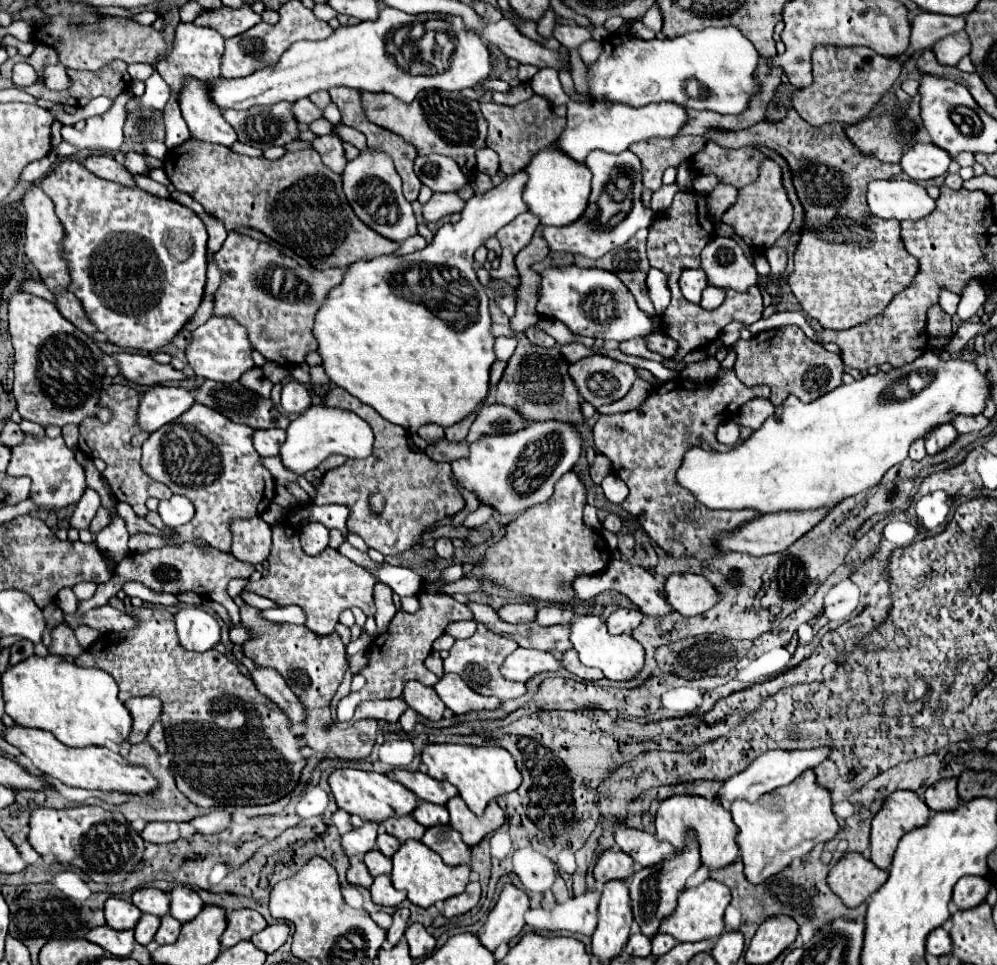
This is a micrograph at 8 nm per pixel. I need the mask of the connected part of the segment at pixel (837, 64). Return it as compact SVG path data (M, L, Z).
M819 46L813 52L813 84L795 92L793 108L813 126L833 120L855 124L867 116L875 102L893 86L899 72L901 64L897 58L883 58L865 46Z

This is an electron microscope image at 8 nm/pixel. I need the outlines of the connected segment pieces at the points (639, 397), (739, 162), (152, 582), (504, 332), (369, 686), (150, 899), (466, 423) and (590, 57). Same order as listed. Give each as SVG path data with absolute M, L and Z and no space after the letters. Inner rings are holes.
M637 378L635 384L631 386L631 392L629 392L623 400L605 406L605 408L601 408L599 412L601 412L601 414L617 414L617 412L629 412L629 410L635 410L635 408L647 398L649 390L651 390L651 384L647 384L647 382L643 382L643 380Z
M709 140L705 144L705 148L699 150L689 162L691 162L691 168L697 174L715 174L721 182L731 184L731 186L735 186L739 190L739 188L743 188L747 184L753 184L759 178L759 164L763 160L767 160L767 156L761 150L757 150L755 146L743 146L743 148L733 150L733 148L723 148L723 146Z
M185 542L179 548L175 548L175 546L163 546L159 550L149 550L145 554L129 554L129 556L125 556L119 562L117 572L113 574L113 578L109 582L99 584L97 592L89 600L79 602L75 614L83 616L91 608L99 608L99 606L107 604L107 600L111 596L115 596L125 582L141 582L141 584L145 584L147 588L151 588L155 592L179 594L179 592L185 592L185 590L193 590L193 592L197 592L203 598L215 600L215 602L219 602L227 610L231 626L233 626L233 624L239 624L239 608L233 602L233 598L227 594L227 590L225 590L227 582L231 578L249 578L253 572L255 572L253 564L237 560L231 552L219 552L215 548L211 552L203 552L193 542Z
M491 298L491 320L493 320L491 332L495 338L499 336L517 338L515 354L509 358L501 378L503 384L515 384L515 388L497 388L495 392L497 402L515 408L525 420L563 420L571 424L581 424L585 418L579 406L579 392L569 376L569 362L561 356L559 348L557 346L539 348L531 344L523 332L513 332L509 318L499 308L495 308L493 298Z
M447 594L419 596L421 608L415 614L397 610L393 620L389 622L389 628L385 634L377 636L367 652L367 666L359 670L359 674L367 680L367 684L359 692L351 692L347 698L341 698L337 704L337 718L339 722L349 722L353 718L353 712L361 700L373 700L373 698L399 698L403 692L403 686L407 680L419 680L425 686L433 686L439 678L425 668L425 658L431 652L433 642L445 632L447 624L453 620L471 620L473 614L465 604L455 602Z
M139 888L131 894L133 904L147 914L155 914L155 916L165 916L169 912L169 898L163 890L157 888Z
M489 396L483 400L483 402L479 402L479 406L477 406L477 410L475 412L471 412L465 420L461 420L461 422L457 422L457 424L453 424L453 426L449 426L449 428L445 428L445 438L449 440L449 442L457 442L457 440L463 440L465 436L467 436L467 432L469 432L469 426L473 424L473 420L475 420L475 416L477 416L477 412L485 406L489 402Z
M587 40L583 46L579 46L579 52L581 52L581 60L591 64L595 58L599 58L599 54L603 52L603 46L597 40Z

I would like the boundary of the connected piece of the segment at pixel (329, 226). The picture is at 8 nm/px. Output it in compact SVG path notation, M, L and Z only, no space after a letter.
M189 138L181 146L167 152L163 170L179 192L191 194L209 214L217 216L227 226L227 230L235 230L239 226L255 228L275 242L291 248L297 256L309 260L309 264L319 270L345 268L363 258L369 260L383 254L393 254L399 248L397 242L391 242L377 232L371 232L371 228L355 216L341 190L341 176L331 172L321 162L321 156L315 150L287 152L279 160L267 160L241 156L227 146Z

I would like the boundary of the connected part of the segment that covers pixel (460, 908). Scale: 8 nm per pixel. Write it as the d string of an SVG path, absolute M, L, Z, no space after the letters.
M469 882L467 888L459 896L453 896L451 900L443 902L443 908L445 908L443 914L447 918L465 914L467 910L471 910L479 902L479 896L481 896L481 884L479 882Z

